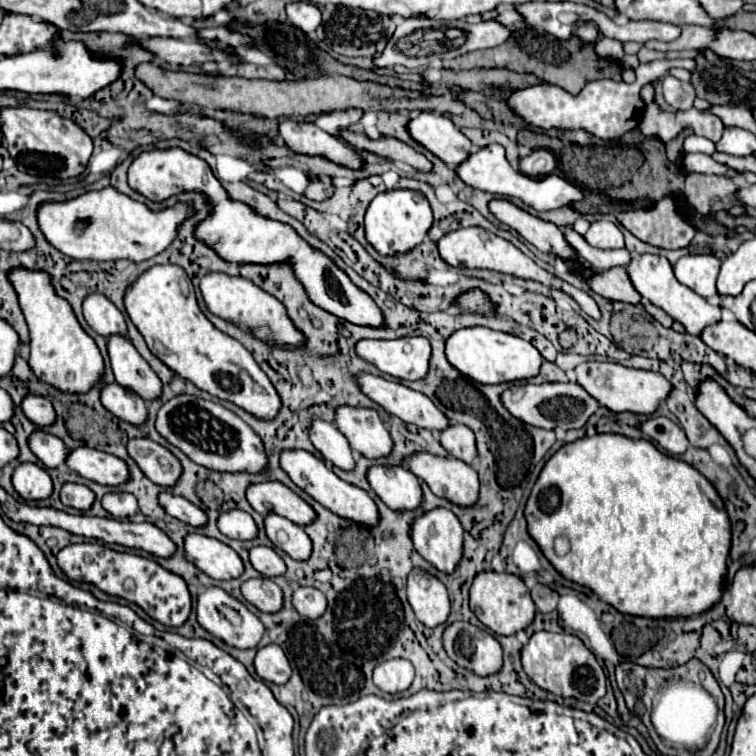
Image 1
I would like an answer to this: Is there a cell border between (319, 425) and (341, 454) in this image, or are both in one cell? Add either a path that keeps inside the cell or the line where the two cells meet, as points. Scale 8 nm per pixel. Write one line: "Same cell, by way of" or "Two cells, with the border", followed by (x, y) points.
Same cell, by way of (333, 440)

